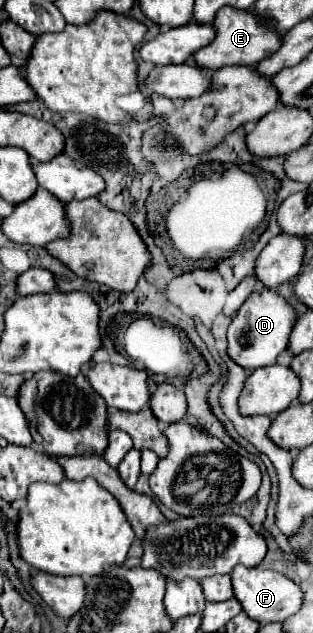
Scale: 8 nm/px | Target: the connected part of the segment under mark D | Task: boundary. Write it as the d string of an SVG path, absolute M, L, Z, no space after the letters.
M264 289L260 295L250 295L250 299L240 307L240 311L228 327L228 357L242 369L274 365L276 357L288 347L288 337L294 323L294 309L276 291Z

